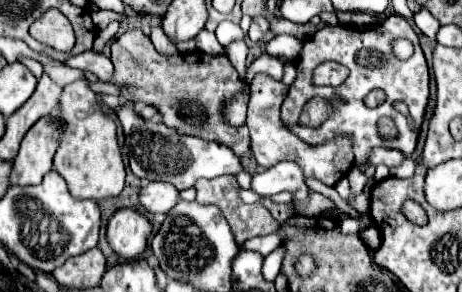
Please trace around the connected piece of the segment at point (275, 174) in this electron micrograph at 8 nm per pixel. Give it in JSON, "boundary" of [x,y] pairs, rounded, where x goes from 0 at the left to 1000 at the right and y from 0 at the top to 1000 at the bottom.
{"boundary":[[[600,555],[587,582],[556,589],[548,603],[548,637],[543,651],[569,664],[569,671],[591,671],[600,658],[630,658],[634,664],[634,699],[647,726],[660,719],[660,699],[669,692],[669,637],[660,630],[656,582],[639,555]]]}

